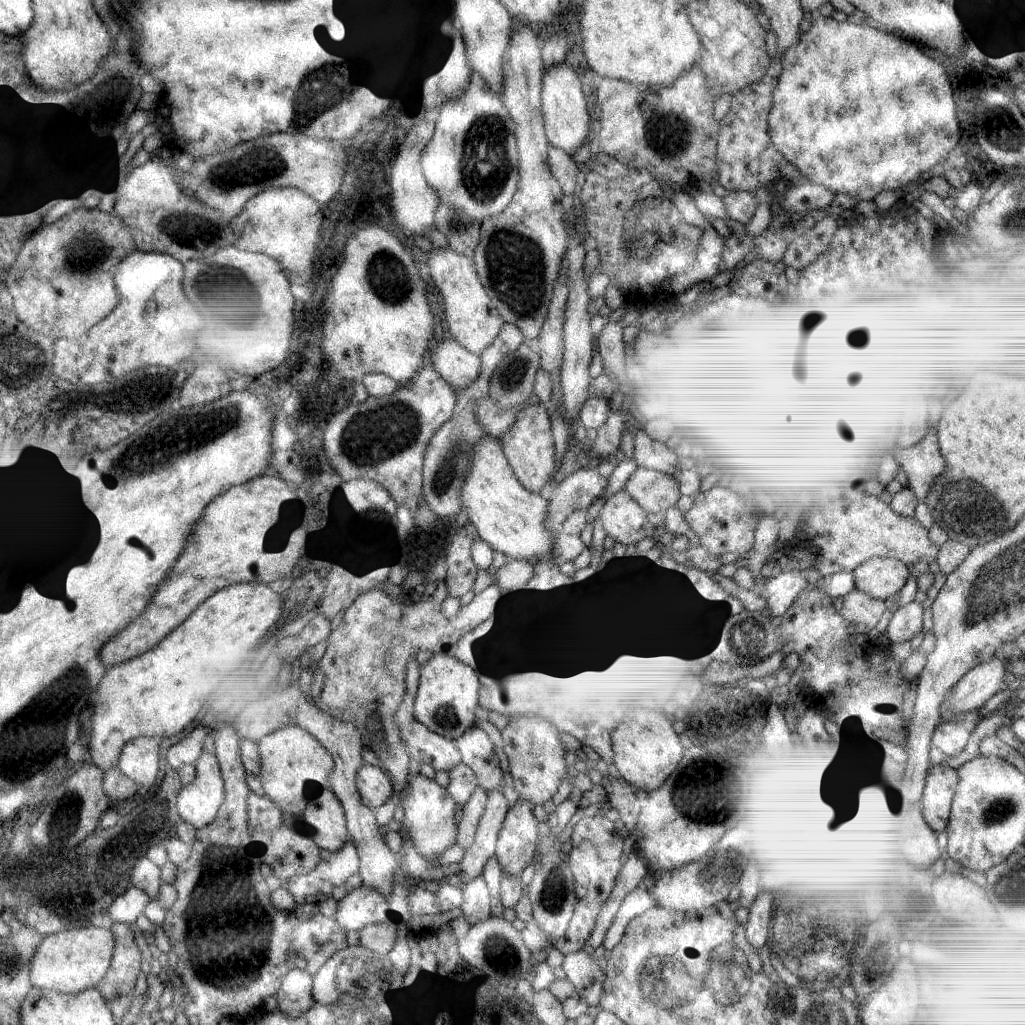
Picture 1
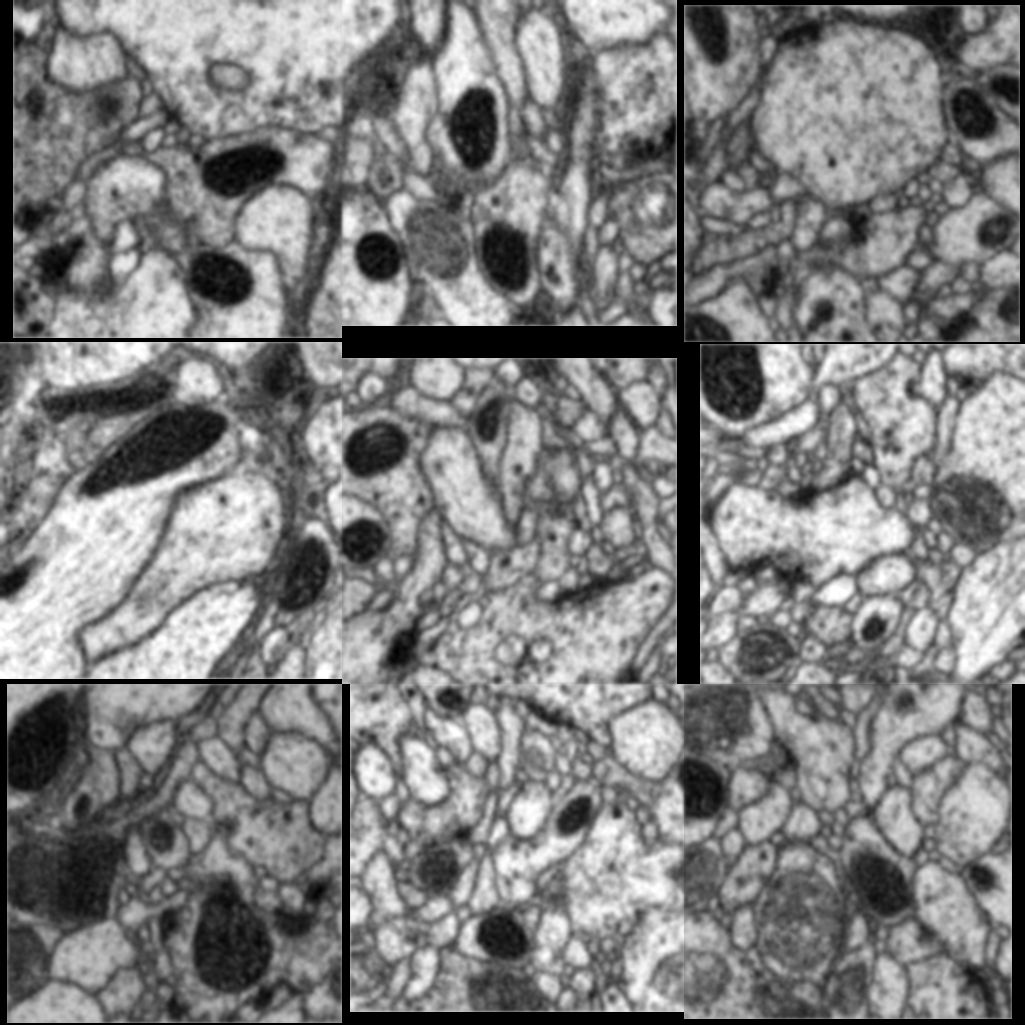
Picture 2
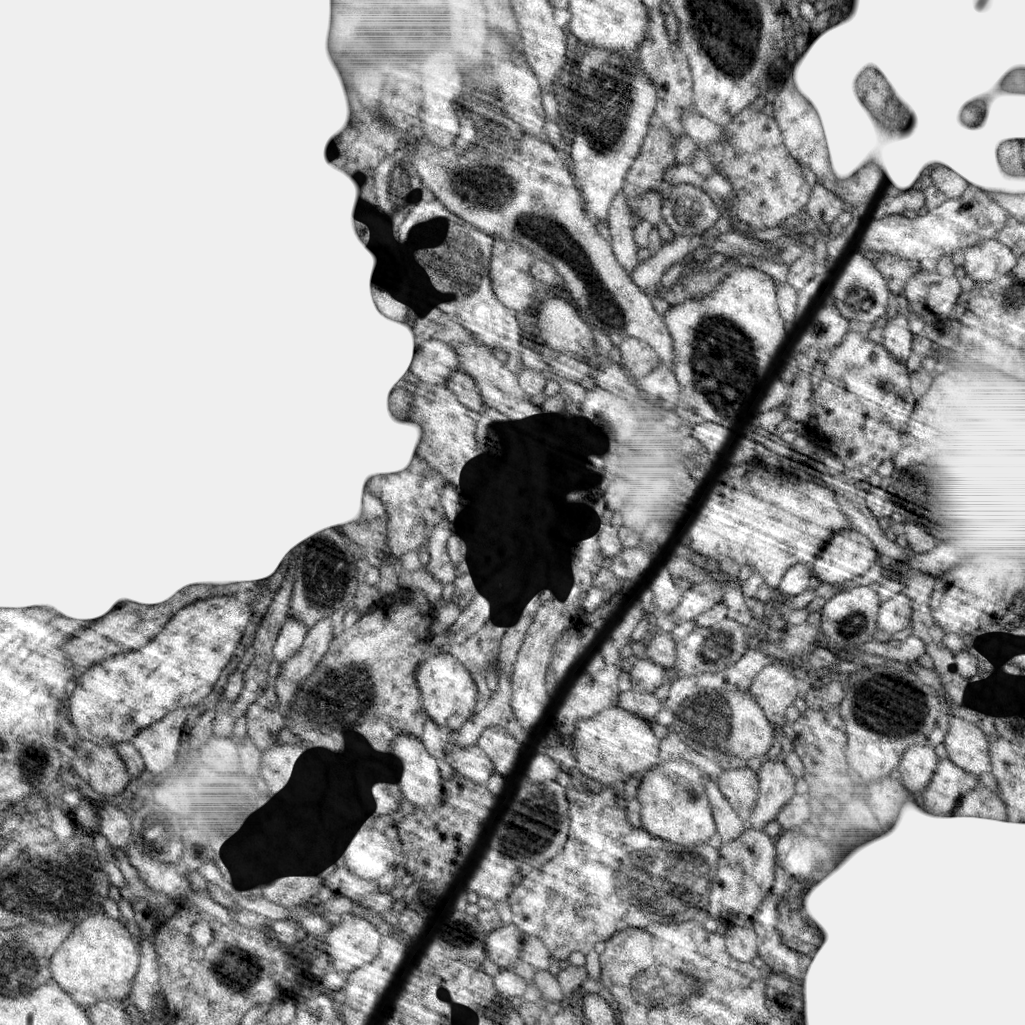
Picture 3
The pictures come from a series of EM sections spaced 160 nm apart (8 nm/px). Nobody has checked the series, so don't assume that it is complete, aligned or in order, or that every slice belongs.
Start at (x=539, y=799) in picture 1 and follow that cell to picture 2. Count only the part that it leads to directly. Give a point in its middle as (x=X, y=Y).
(x=535, y=752)

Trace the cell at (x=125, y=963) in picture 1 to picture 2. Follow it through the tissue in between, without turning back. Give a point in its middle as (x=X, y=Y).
(x=124, y=995)

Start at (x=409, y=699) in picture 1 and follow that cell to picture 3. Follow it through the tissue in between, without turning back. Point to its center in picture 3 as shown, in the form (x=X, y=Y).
(x=471, y=762)

